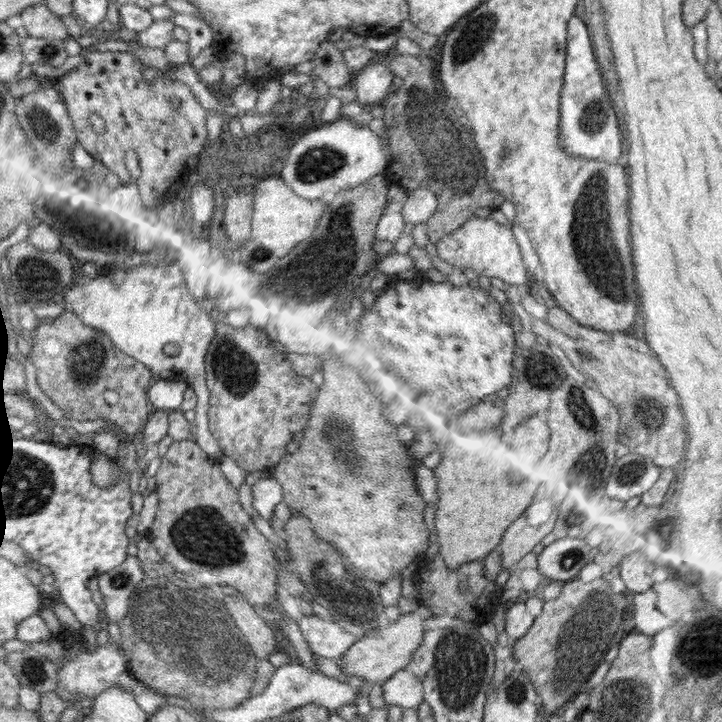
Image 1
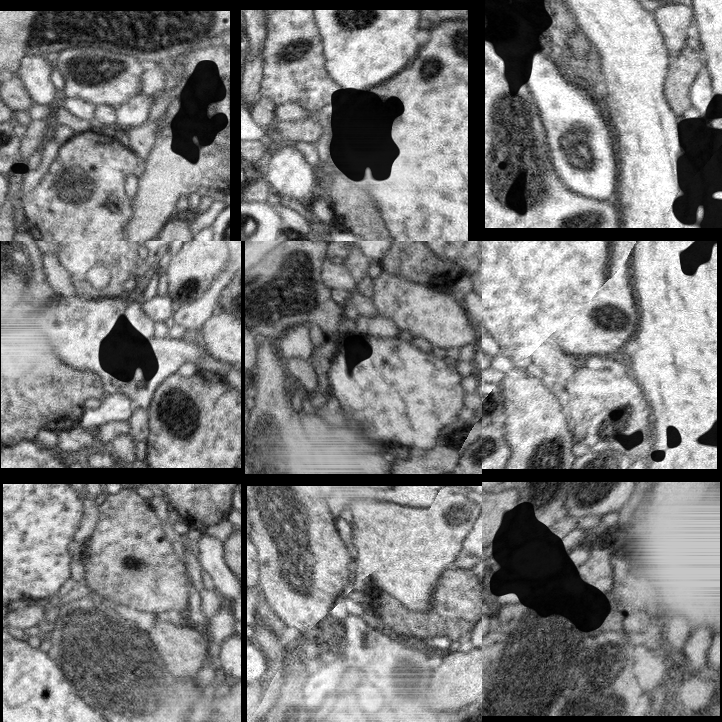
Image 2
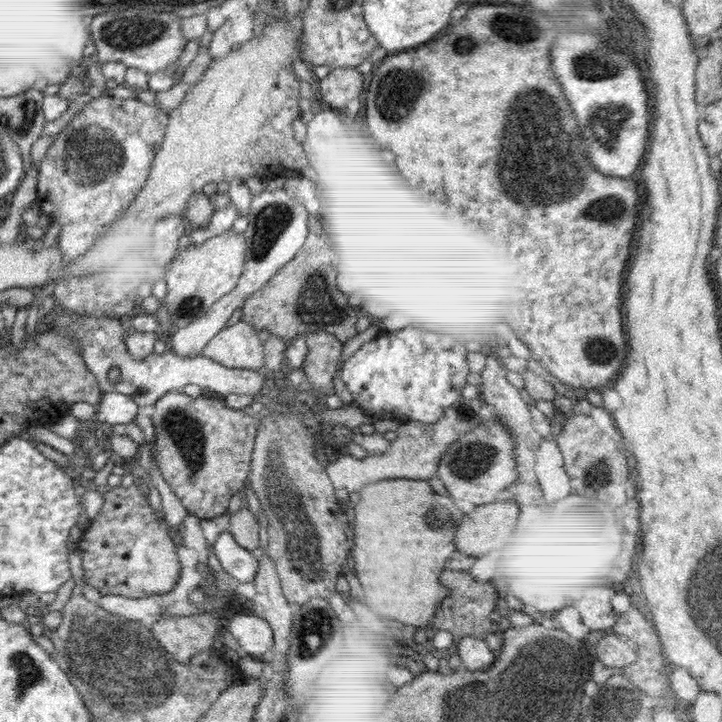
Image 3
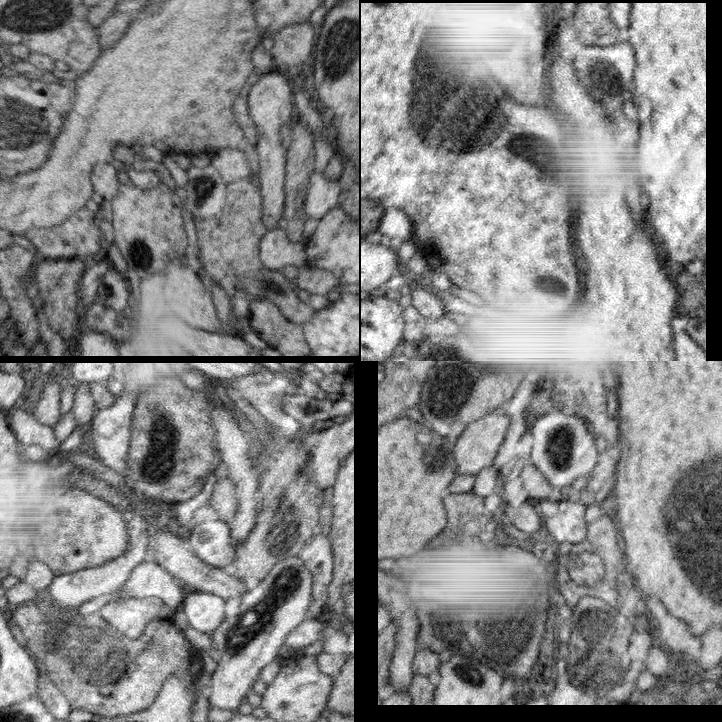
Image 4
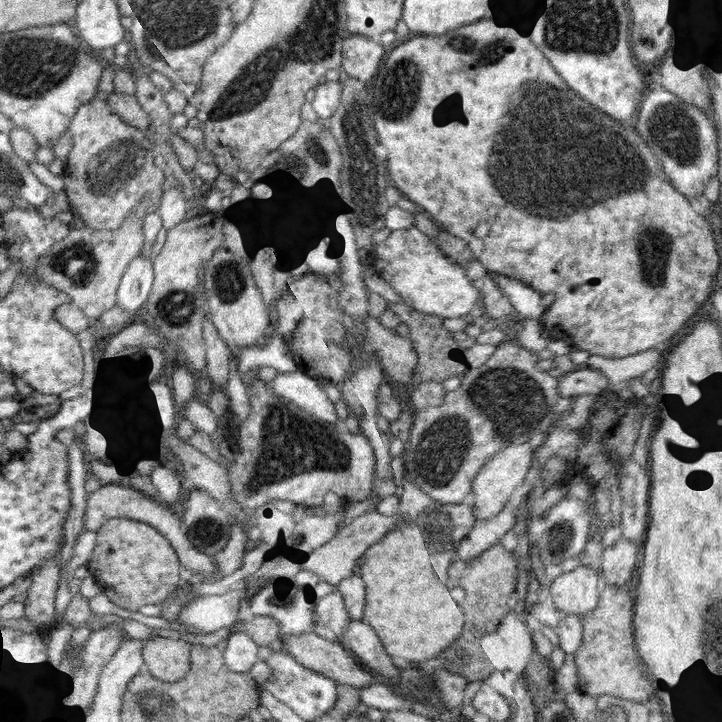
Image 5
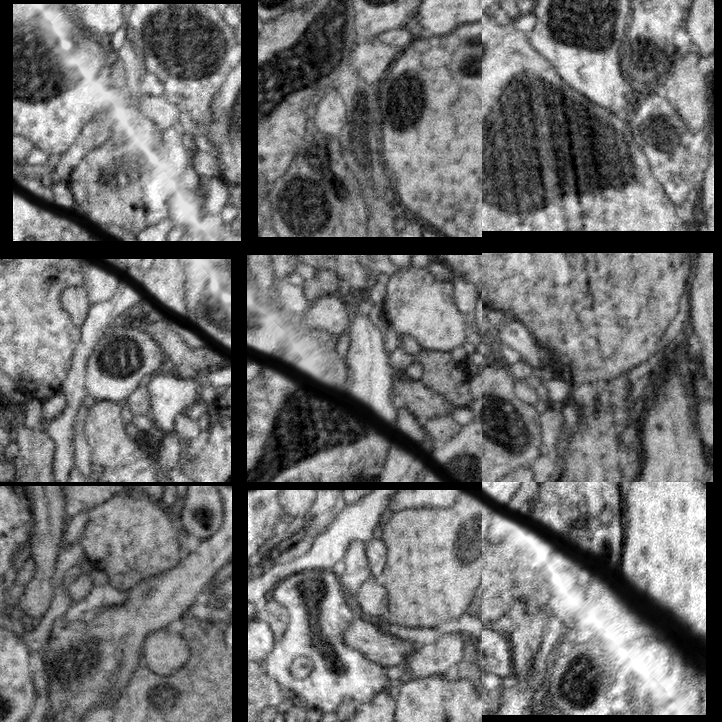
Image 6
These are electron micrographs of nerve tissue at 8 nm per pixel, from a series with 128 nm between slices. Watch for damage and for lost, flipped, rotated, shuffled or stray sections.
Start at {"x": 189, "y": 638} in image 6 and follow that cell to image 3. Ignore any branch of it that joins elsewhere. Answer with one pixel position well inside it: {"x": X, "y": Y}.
{"x": 131, "y": 685}

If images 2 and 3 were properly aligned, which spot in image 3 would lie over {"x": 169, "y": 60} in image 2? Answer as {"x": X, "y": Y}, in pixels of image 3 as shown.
{"x": 202, "y": 17}

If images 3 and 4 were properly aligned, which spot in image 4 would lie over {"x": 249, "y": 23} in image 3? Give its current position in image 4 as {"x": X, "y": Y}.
{"x": 162, "y": 3}

